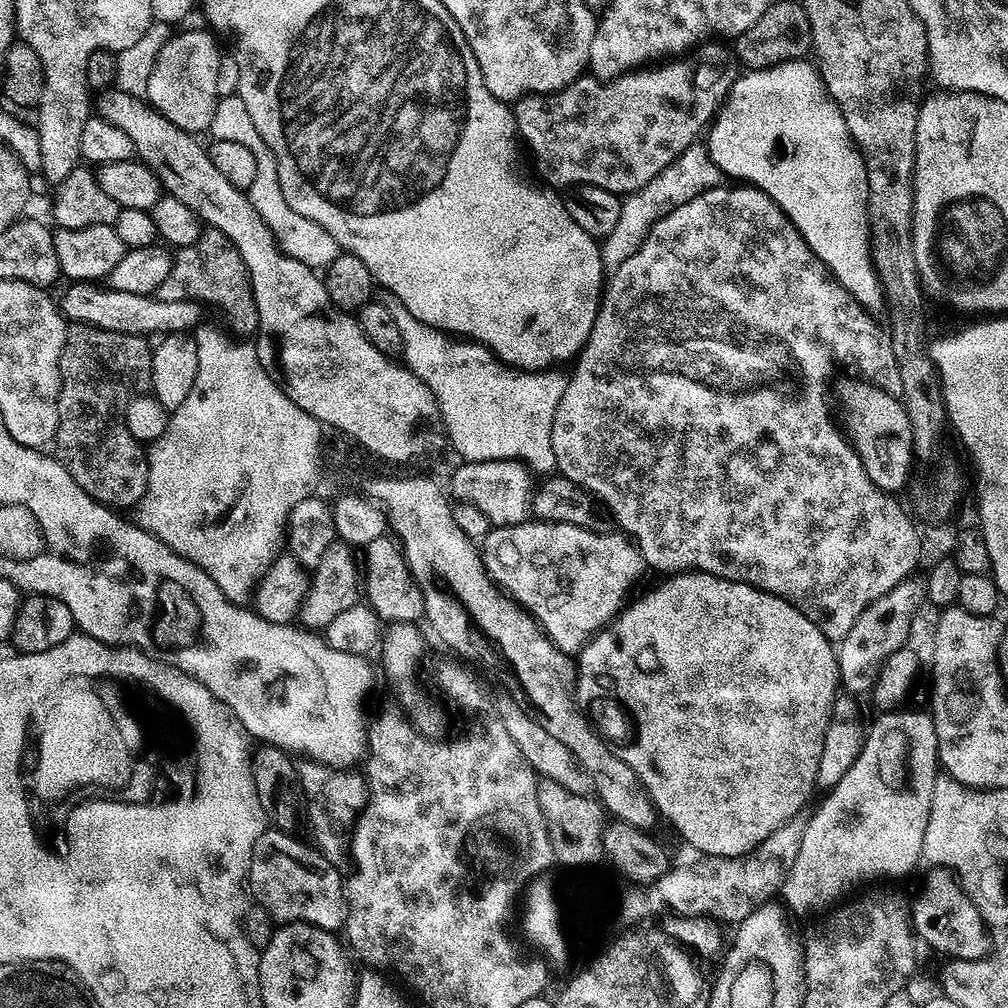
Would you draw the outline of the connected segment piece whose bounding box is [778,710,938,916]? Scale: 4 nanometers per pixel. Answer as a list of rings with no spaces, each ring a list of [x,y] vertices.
[[[897,710],[877,715],[877,720],[873,722],[872,728],[867,729],[864,745],[858,754],[857,760],[846,774],[842,775],[841,781],[832,788],[827,789],[826,797],[820,804],[820,809],[816,813],[807,817],[805,834],[802,837],[802,846],[799,847],[798,858],[795,859],[793,868],[789,870],[788,877],[779,889],[779,895],[784,895],[783,903],[789,913],[797,912],[800,916],[808,916],[811,912],[816,912],[819,908],[824,908],[827,904],[835,905],[840,892],[847,890],[851,884],[860,884],[863,880],[876,880],[879,876],[904,876],[907,872],[912,872],[916,868],[916,863],[922,860],[922,838],[926,834],[926,822],[930,818],[930,802],[934,794],[934,782],[938,775],[938,757],[936,754],[936,735],[934,734],[934,722],[931,715],[920,712],[908,712],[909,710]]]

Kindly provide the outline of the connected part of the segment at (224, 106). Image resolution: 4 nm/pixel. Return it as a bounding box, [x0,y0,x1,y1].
[208,94,341,270]

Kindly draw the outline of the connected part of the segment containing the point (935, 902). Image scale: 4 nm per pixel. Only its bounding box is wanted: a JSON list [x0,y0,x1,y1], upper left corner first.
[910,866,994,960]

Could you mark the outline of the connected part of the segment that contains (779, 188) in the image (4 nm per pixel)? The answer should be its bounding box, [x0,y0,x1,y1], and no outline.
[706,58,882,308]

